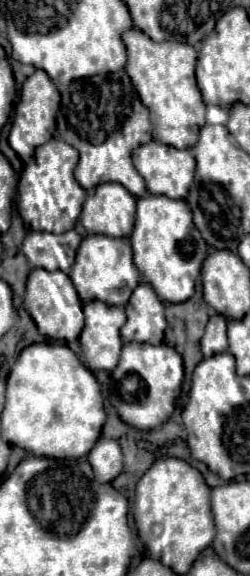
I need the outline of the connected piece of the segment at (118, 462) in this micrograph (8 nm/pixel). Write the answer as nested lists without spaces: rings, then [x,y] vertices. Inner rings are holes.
[[[100,438],[88,454],[88,462],[94,468],[98,482],[112,482],[122,472],[122,450],[116,440]]]

